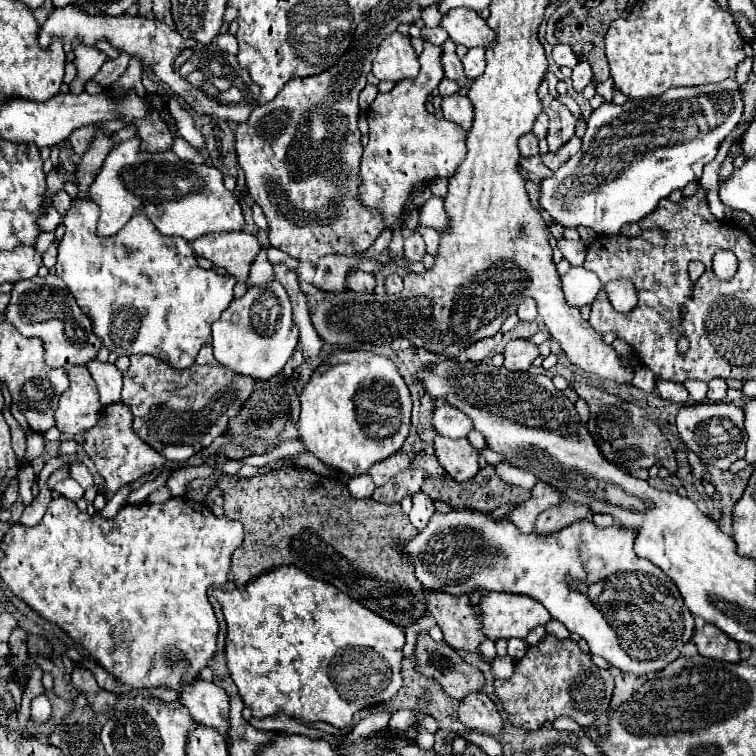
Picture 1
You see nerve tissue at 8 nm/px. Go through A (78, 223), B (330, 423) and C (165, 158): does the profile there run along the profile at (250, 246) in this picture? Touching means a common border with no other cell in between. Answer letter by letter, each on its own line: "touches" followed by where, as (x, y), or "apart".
A: touches (192, 248)
B: apart
C: touches (215, 232)

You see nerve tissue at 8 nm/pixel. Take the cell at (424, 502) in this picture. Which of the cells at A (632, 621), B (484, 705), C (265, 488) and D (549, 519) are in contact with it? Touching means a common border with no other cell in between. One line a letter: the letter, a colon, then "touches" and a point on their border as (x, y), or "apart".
A: touches (428, 521)
B: apart
C: touches (411, 523)
D: apart

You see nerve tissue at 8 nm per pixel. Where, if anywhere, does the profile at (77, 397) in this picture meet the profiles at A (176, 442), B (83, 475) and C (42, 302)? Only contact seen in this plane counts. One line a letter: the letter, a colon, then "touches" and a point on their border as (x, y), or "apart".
A: apart
B: apart
C: touches (76, 365)

